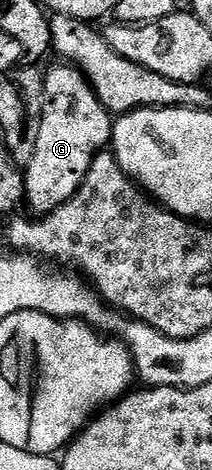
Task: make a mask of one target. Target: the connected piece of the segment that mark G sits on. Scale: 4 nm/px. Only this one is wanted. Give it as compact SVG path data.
M66 61L56 62L56 67L46 68L43 76L44 117L41 118L40 132L37 133L35 147L30 148L31 160L25 163L25 203L31 206L36 216L42 217L57 210L65 201L69 201L81 189L87 179L89 165L93 165L95 156L104 150L111 141L113 116L101 105L89 80L78 67Z

